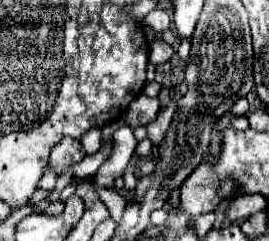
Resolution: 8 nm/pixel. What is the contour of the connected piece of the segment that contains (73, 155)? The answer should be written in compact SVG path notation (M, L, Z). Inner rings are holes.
M62 138L62 142L58 142L54 146L54 150L50 152L50 162L46 170L56 170L56 176L62 174L64 168L78 164L82 158L86 156L86 150L82 148L80 140L72 140L72 138Z

